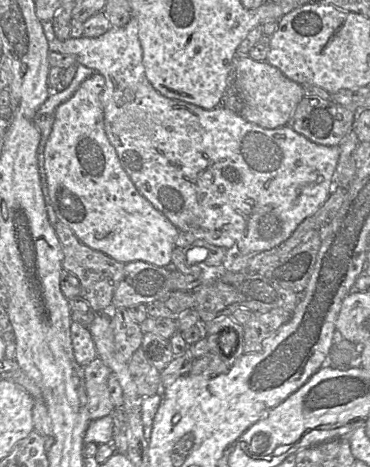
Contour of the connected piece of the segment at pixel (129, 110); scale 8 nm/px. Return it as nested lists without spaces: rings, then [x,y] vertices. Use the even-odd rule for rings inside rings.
[[[135,17],[125,26],[111,27],[96,38],[59,40],[51,21],[42,21],[42,27],[50,51],[71,54],[79,65],[70,85],[62,91],[52,91],[34,116],[34,124],[40,133],[37,148],[39,171],[45,171],[44,150],[53,129],[56,109],[72,97],[85,79],[99,73],[105,78],[101,102],[104,129],[109,142],[137,190],[179,231],[191,232],[198,240],[205,240],[212,245],[257,254],[286,241],[299,224],[313,215],[332,193],[340,145],[316,144],[289,125],[275,129],[260,127],[222,105],[206,110],[159,94],[145,75]]]

